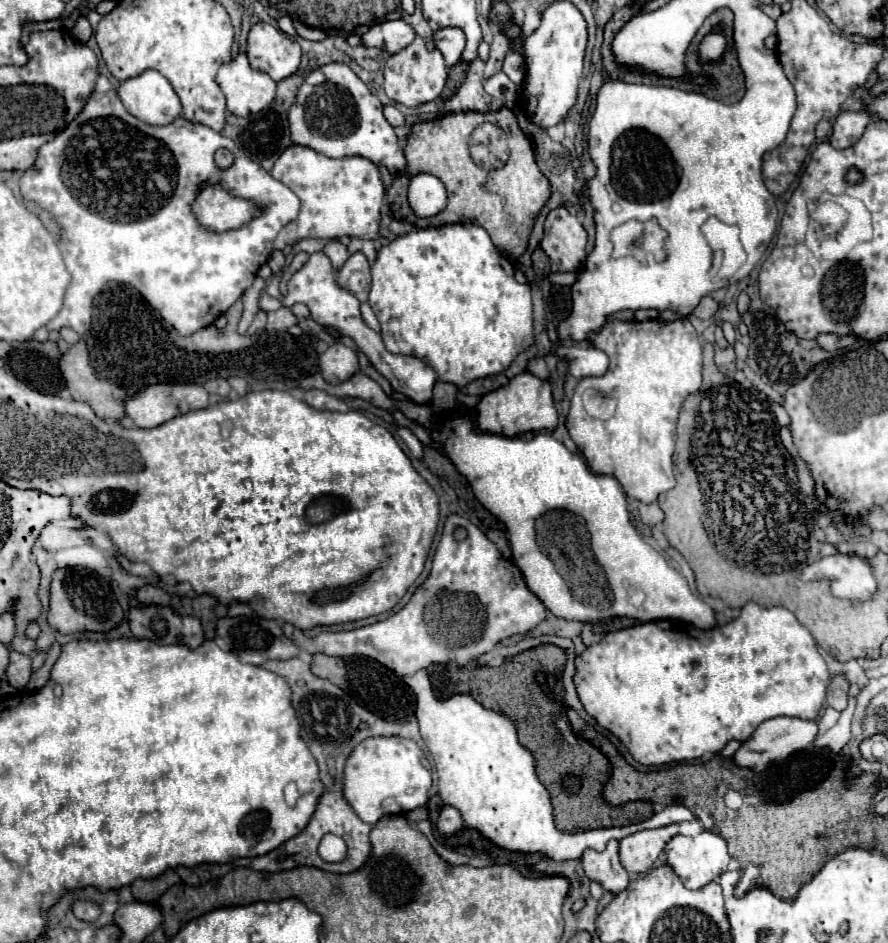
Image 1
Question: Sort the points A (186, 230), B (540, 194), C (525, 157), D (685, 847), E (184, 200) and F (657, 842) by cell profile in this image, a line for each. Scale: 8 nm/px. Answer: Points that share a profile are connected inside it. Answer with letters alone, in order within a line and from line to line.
A E
B C
D
F

